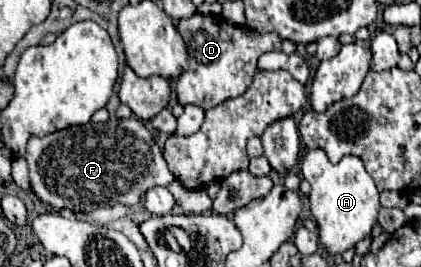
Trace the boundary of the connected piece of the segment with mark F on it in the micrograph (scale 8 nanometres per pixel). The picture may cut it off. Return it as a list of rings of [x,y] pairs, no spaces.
[[[136,116],[130,118],[110,118],[108,122],[88,122],[80,126],[70,126],[64,130],[56,130],[42,138],[30,136],[26,146],[26,162],[30,188],[38,196],[40,202],[48,204],[52,210],[68,208],[72,212],[88,214],[98,206],[114,206],[120,202],[122,206],[134,206],[142,200],[142,196],[154,186],[168,186],[176,176],[168,170],[168,164],[162,156],[160,146],[154,142],[150,130]]]

